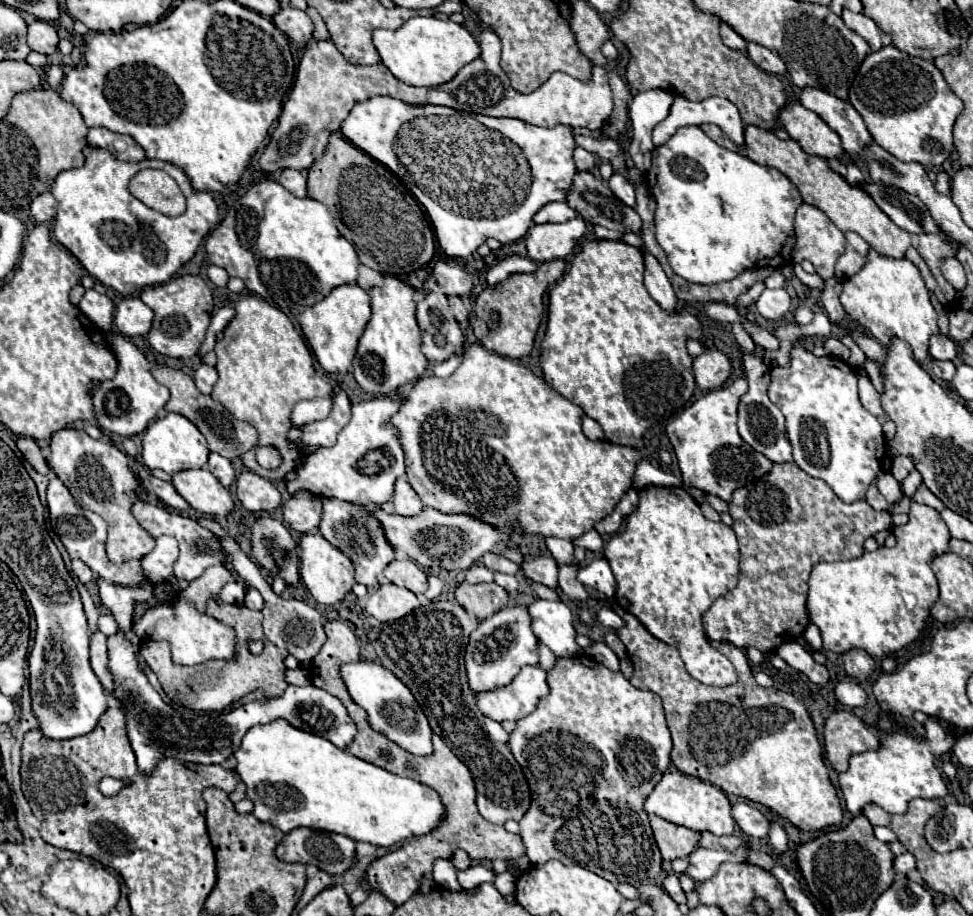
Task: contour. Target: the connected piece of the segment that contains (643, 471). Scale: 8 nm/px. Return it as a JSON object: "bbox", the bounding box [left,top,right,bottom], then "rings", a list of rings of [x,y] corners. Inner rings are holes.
{"bbox":[632,459,682,489],"rings":[[[642,459],[636,465],[634,471],[634,479],[632,479],[632,489],[642,489],[646,485],[658,485],[658,487],[680,487],[682,481],[678,477],[674,477],[672,473],[664,473],[656,467],[652,467],[646,459]]]}

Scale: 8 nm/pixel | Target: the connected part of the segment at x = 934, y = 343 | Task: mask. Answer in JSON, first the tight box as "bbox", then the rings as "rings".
{"bbox":[930,333,956,361],"rings":[[[936,333],[930,339],[930,355],[932,355],[932,359],[952,361],[952,359],[956,359],[956,343],[950,337]]]}

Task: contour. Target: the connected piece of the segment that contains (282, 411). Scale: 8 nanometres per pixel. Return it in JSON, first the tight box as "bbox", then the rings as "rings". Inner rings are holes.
{"bbox":[212,293,332,481],"rings":[[[242,293],[238,297],[222,297],[222,303],[234,307],[236,315],[222,331],[214,347],[218,355],[218,381],[212,389],[212,399],[220,401],[236,419],[254,425],[258,433],[258,445],[270,445],[278,449],[282,459],[278,469],[260,467],[254,449],[240,455],[246,469],[270,481],[278,481],[304,461],[304,453],[300,449],[294,449],[294,445],[286,439],[292,427],[292,407],[302,399],[330,397],[332,385],[316,375],[314,361],[304,339],[280,309],[248,293]]]}

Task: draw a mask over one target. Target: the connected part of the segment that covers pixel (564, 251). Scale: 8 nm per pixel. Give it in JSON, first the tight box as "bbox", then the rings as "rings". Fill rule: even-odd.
{"bbox":[526,219,586,263],"rings":[[[584,219],[534,225],[526,237],[528,257],[536,263],[564,259],[572,253],[574,245],[584,235],[584,231],[586,231]]]}

